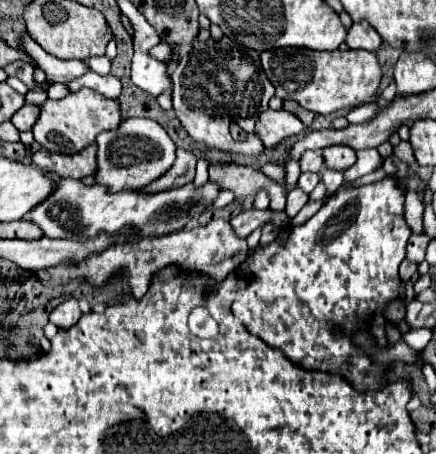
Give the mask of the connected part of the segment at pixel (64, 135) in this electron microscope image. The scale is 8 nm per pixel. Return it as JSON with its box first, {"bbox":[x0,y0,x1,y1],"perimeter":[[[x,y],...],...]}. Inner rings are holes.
{"bbox":[33,89,121,153],"perimeter":[[[91,89],[75,91],[59,101],[47,99],[39,109],[41,111],[39,111],[39,119],[33,127],[33,135],[35,135],[35,141],[43,149],[53,151],[53,153],[79,153],[83,147],[91,145],[99,133],[111,131],[111,129],[119,127],[119,123],[121,123],[117,101],[105,99],[103,95],[99,95]]]}

